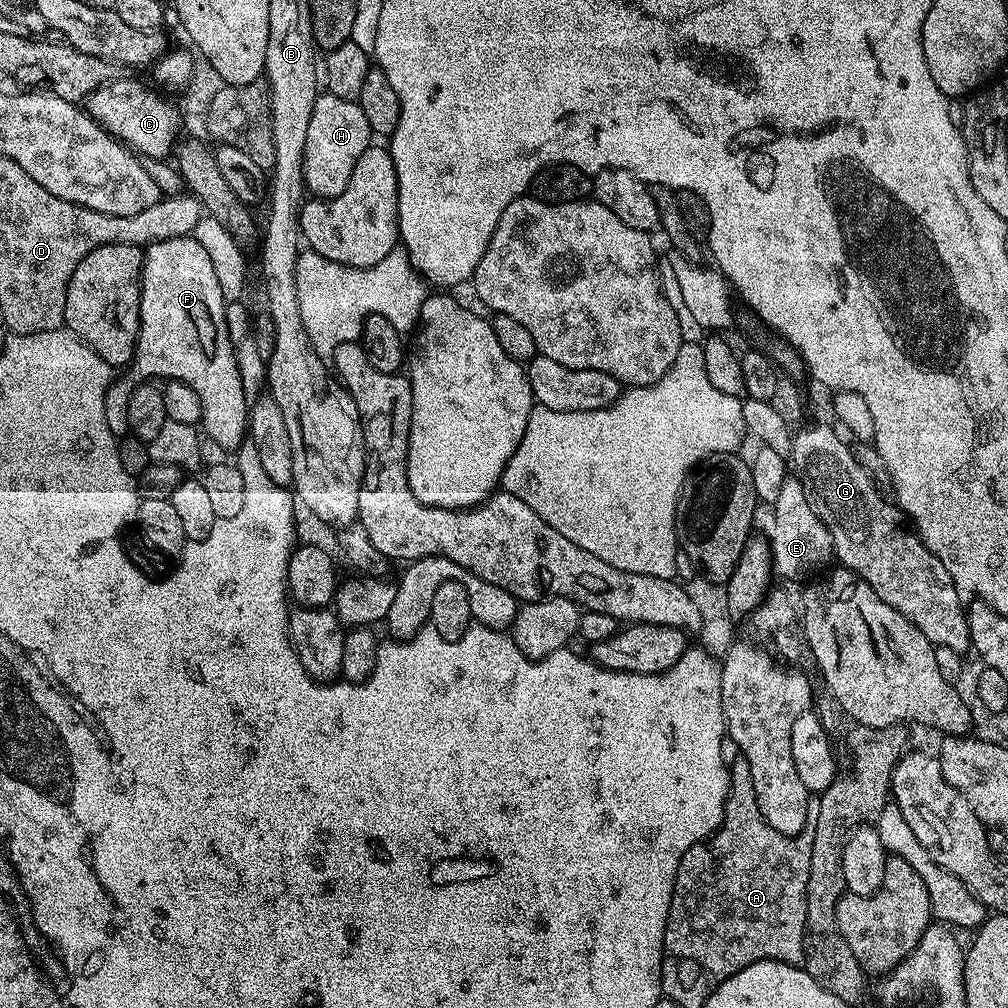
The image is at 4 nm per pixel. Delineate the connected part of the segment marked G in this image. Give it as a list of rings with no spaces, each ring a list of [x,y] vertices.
[[[831,423],[812,424],[793,435],[790,468],[807,489],[816,516],[830,532],[835,559],[843,567],[857,572],[871,586],[874,594],[886,602],[886,606],[894,606],[898,614],[914,622],[914,626],[926,634],[933,646],[950,646],[950,650],[967,653],[970,641],[966,604],[954,586],[946,566],[942,566],[939,558],[925,546],[903,510],[876,489],[876,484],[872,481],[875,479],[854,460],[849,445],[838,442],[838,434],[834,434]]]

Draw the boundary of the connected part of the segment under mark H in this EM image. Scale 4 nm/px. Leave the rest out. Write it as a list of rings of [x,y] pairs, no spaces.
[[[321,91],[314,102],[314,114],[306,129],[304,151],[304,187],[313,197],[331,198],[342,194],[350,186],[358,158],[370,147],[374,133],[362,114],[362,106],[355,100],[338,98],[332,92]]]

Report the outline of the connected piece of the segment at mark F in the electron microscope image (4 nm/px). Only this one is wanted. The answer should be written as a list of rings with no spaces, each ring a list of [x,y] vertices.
[[[193,235],[156,240],[144,248],[144,269],[140,275],[140,329],[136,339],[136,354],[132,357],[128,370],[132,372],[125,374],[125,381],[113,379],[106,388],[109,397],[120,397],[120,409],[117,412],[115,409],[114,412],[113,429],[118,440],[129,435],[130,386],[156,378],[152,376],[164,376],[168,380],[186,382],[186,386],[194,386],[194,390],[198,390],[198,398],[202,398],[203,431],[206,436],[208,431],[209,438],[218,447],[236,448],[243,440],[245,443],[250,399],[244,393],[244,380],[240,377],[240,364],[236,361],[237,349],[226,330],[224,306],[222,289],[217,275],[214,274],[213,263],[210,262],[205,247]]]

